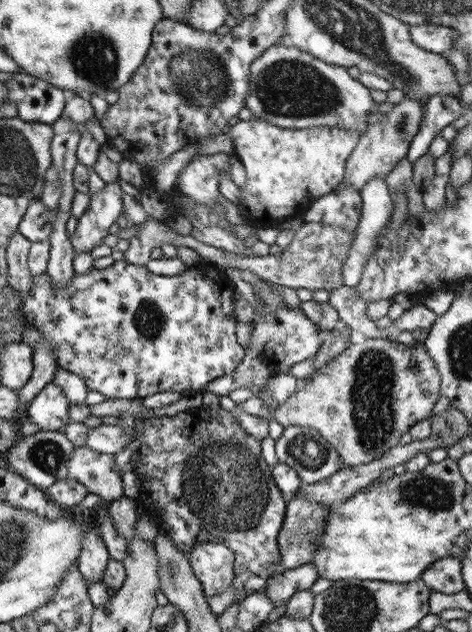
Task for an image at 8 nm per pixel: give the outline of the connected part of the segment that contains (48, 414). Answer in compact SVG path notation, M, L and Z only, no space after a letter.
M49 382L33 397L24 410L23 416L37 425L41 430L57 430L70 421L68 402L65 395Z

